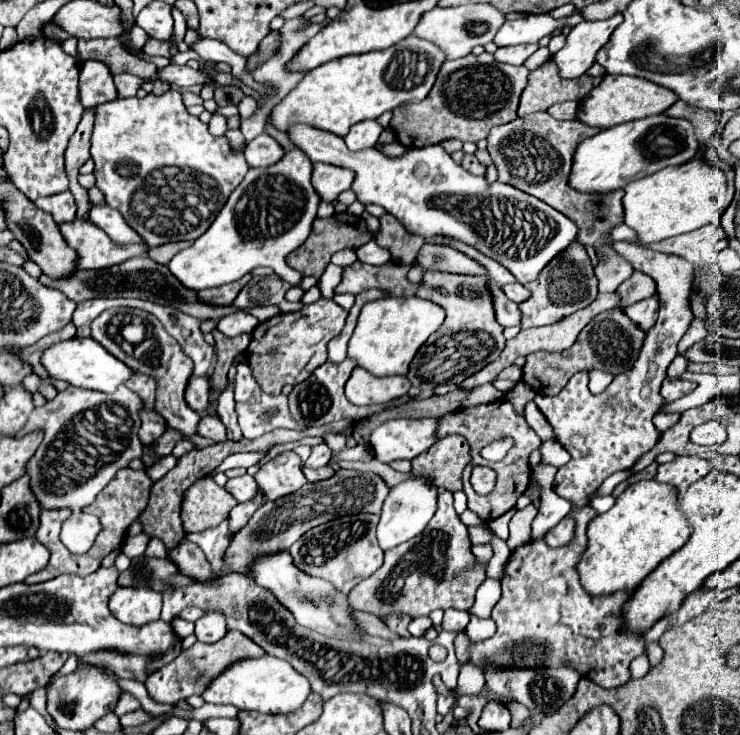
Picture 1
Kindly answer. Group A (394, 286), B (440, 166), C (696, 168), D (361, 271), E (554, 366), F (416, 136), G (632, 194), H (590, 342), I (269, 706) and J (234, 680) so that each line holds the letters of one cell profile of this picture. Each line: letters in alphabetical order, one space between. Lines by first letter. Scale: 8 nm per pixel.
A D
B
C G
E H
F
I J

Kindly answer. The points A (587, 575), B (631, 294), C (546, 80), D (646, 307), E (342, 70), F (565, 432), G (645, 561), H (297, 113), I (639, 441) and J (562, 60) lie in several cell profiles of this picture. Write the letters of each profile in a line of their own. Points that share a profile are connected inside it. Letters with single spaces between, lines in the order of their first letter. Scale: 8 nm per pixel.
A G
B
C
D
E H
F I
J

